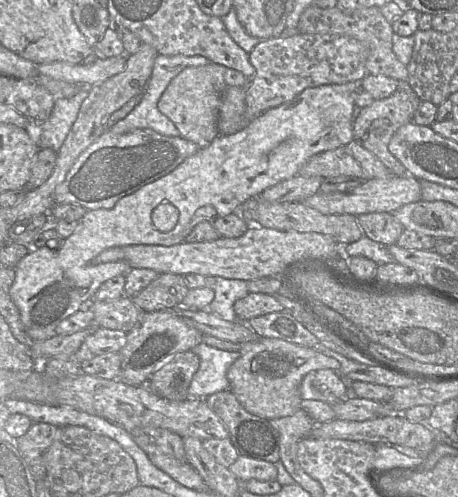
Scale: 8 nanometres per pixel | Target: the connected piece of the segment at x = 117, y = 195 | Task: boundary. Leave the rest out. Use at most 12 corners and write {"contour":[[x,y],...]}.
{"contour":[[151,129],[103,133],[55,204],[111,209],[200,147]]}

